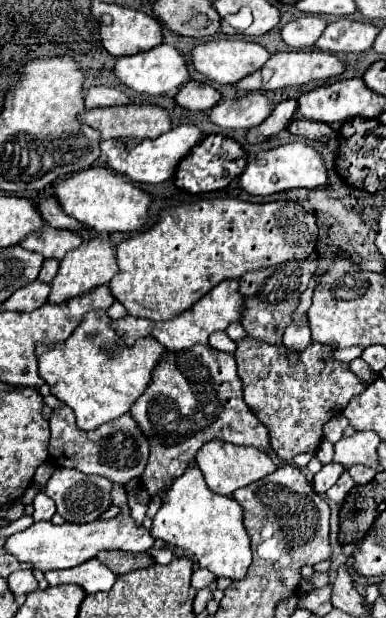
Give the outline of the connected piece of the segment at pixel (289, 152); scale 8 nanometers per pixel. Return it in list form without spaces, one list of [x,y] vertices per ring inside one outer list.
[[[295,141],[269,151],[259,151],[257,155],[249,157],[245,171],[237,177],[237,183],[249,195],[271,195],[287,189],[297,189],[297,187],[313,189],[313,187],[327,185],[327,169],[323,165],[323,159],[313,147],[301,141]]]

